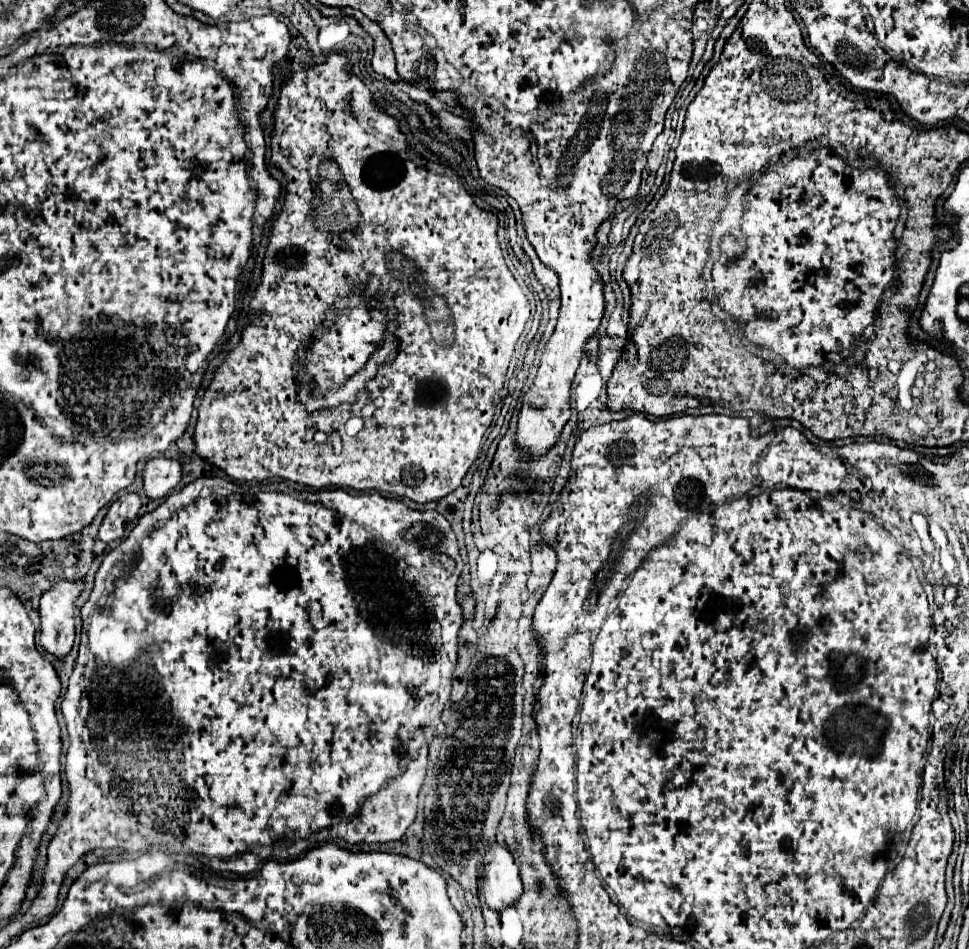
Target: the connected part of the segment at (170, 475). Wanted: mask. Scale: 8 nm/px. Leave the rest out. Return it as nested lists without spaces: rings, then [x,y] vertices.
[[[154,457],[142,469],[144,493],[148,499],[162,499],[182,481],[182,467],[168,457]]]

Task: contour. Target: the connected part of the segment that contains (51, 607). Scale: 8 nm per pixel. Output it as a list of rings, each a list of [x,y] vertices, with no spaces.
[[[60,581],[40,599],[40,645],[46,653],[64,659],[74,645],[74,601],[82,593],[84,583]]]

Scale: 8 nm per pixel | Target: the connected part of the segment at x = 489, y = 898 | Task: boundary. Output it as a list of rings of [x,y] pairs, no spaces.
[[[494,841],[484,855],[482,891],[486,905],[494,911],[502,911],[506,903],[516,901],[522,893],[518,865],[514,863],[508,847],[500,841]]]

